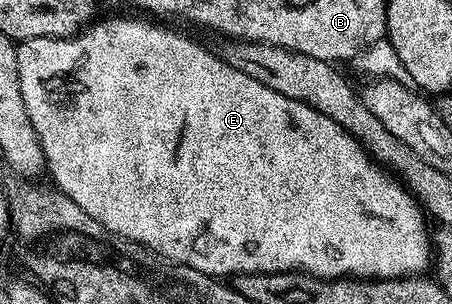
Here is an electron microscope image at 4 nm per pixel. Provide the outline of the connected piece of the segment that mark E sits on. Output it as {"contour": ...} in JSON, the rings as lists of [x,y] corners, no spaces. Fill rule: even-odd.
{"contour":[[[146,18],[101,19],[65,39],[37,37],[22,40],[18,44],[17,53],[21,97],[47,162],[46,174],[51,174],[50,182],[77,205],[81,205],[81,209],[85,209],[93,221],[101,221],[101,225],[105,225],[105,229],[114,235],[130,239],[164,260],[182,263],[184,267],[192,267],[205,275],[216,277],[227,277],[223,275],[230,276],[232,273],[297,271],[315,275],[319,279],[395,278],[401,275],[421,275],[432,266],[433,239],[429,231],[427,235],[428,220],[418,199],[394,175],[380,167],[363,150],[359,140],[337,125],[337,121],[325,117],[325,113],[301,101],[277,93],[277,89],[269,89],[269,85],[249,77],[249,73],[241,73],[241,69],[229,65],[216,52],[215,56],[213,52],[206,51],[187,35],[178,35],[167,27],[158,27],[155,24],[158,22]],[[170,63],[175,63],[175,95],[171,91],[163,91],[167,83],[159,79],[159,75],[170,73]],[[111,87],[119,91],[119,95],[111,95]]]}

